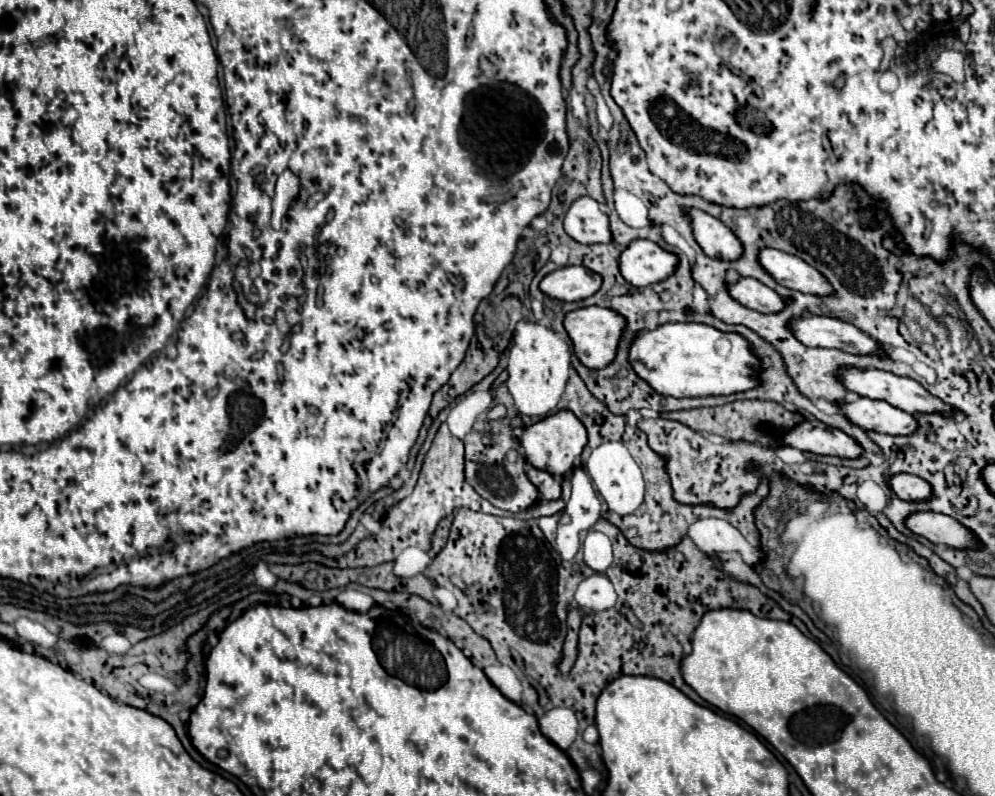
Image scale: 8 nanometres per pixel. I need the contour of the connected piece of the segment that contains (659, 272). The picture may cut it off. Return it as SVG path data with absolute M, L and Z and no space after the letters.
M634 240L618 258L622 278L632 286L648 286L674 272L676 256L650 240Z

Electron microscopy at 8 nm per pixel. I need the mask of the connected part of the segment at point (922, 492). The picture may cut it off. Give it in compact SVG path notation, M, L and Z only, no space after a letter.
M896 474L888 478L888 486L900 500L926 500L930 498L930 484L912 474Z

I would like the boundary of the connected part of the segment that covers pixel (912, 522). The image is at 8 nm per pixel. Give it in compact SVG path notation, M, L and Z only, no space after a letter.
M914 512L906 516L904 524L914 534L924 536L934 544L946 544L950 548L976 548L978 546L970 530L946 514Z

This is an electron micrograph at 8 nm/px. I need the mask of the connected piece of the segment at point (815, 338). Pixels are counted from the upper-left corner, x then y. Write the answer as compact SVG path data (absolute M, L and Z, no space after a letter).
M798 316L788 322L790 332L804 346L838 348L852 354L880 354L880 346L874 338L858 330L856 326L830 318L830 316Z

